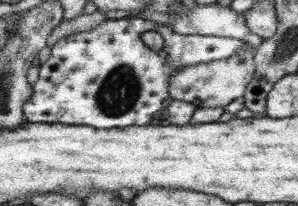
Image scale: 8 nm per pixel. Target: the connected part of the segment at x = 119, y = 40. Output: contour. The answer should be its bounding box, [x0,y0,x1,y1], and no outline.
[23,17,255,128]

